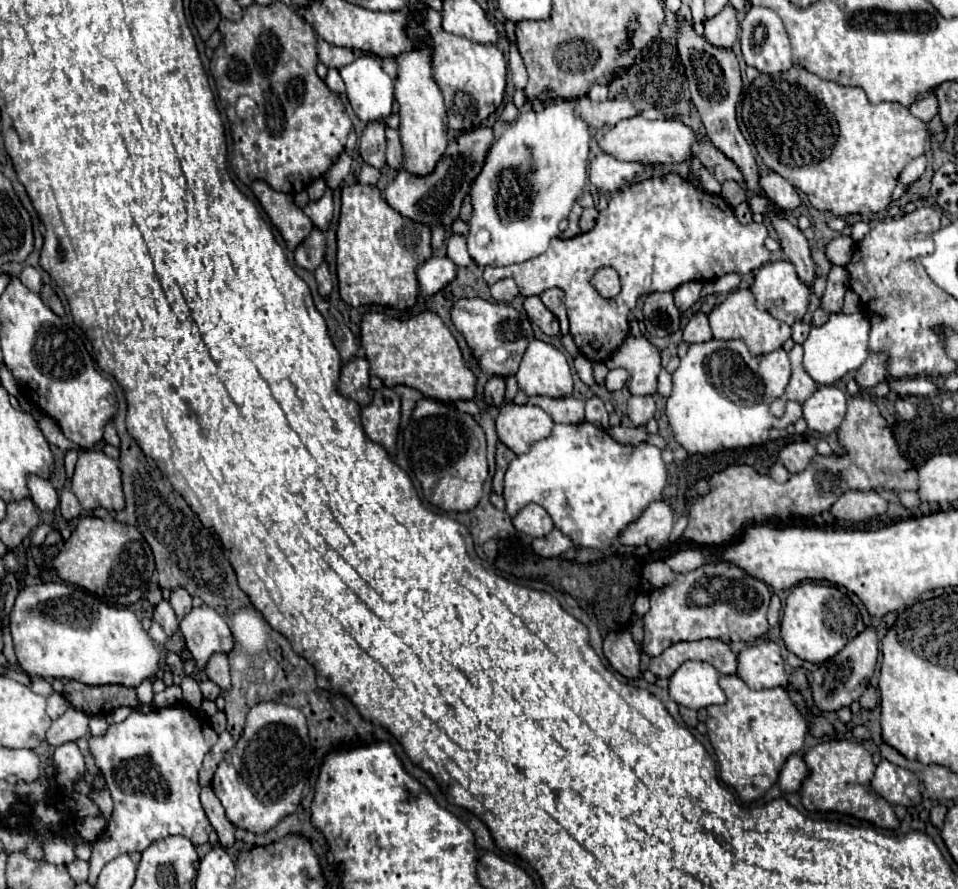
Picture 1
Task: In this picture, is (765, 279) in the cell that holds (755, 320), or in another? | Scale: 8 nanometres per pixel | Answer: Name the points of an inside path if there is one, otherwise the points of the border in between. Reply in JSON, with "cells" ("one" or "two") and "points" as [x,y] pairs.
{"cells":"two","points":[[748,287],[754,295],[755,305],[758,310],[769,312],[774,318],[791,326]]}

